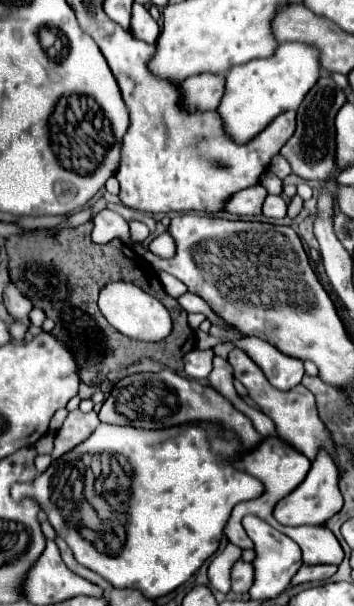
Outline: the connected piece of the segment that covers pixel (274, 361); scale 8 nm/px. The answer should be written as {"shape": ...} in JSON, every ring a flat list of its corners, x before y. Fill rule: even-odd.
{"shape":[[243,337,237,341,237,345,241,349,247,349,247,355,255,359,255,363,259,365,259,369,265,373,267,381,273,387,289,391,291,387,301,383,305,375,301,359,283,355,277,347,273,347,261,337]]}

